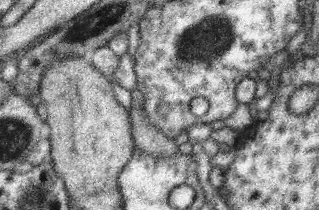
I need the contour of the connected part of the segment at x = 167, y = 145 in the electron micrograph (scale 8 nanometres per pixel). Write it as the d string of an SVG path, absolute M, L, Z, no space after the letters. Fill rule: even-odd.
M141 88L130 90L132 96L131 115L133 122L133 133L136 137L138 147L141 147L149 155L160 157L175 157L181 153L177 141L169 137L163 129L151 123L147 109L145 109L145 93Z

